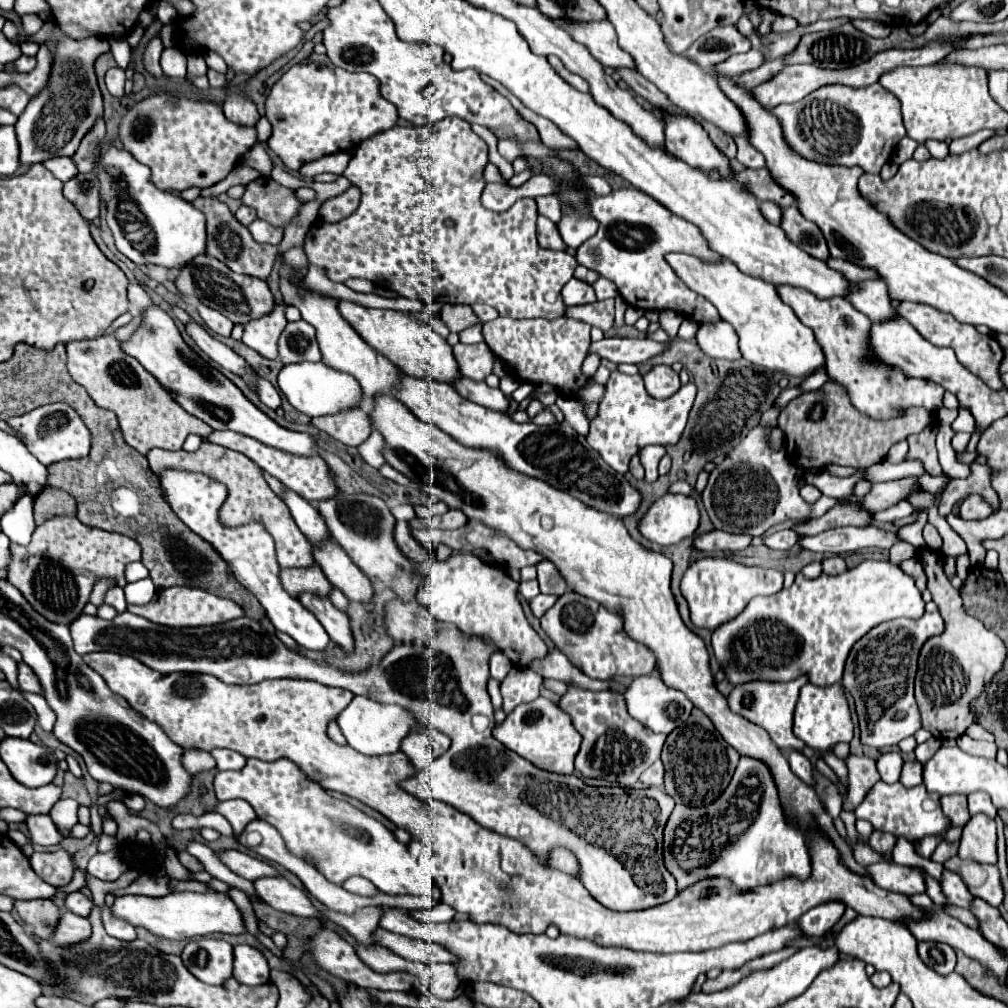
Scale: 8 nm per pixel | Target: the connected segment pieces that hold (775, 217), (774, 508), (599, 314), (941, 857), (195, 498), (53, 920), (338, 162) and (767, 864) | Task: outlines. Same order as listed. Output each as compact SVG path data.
M761 202L761 214L771 222L771 224L779 224L781 218L781 208L771 204L771 202Z
M773 404L759 420L759 424L735 446L721 464L709 474L707 488L701 494L703 506L709 514L709 520L717 530L725 530L731 534L747 534L757 538L765 534L771 526L781 524L785 520L801 520L801 518L819 518L827 510L831 510L839 500L821 496L821 502L807 504L799 494L799 484L795 480L797 468L789 462L785 450L773 450L769 446L767 430L777 428L777 418L781 408Z
M601 300L601 302L593 302L589 306L579 306L579 308L571 306L571 308L567 308L567 316L583 320L589 326L597 326L603 332L607 332L615 320L613 300Z
M941 842L939 846L937 846L937 850L933 852L933 856L931 856L931 860L933 862L945 862L947 858L951 858L951 854L955 854L957 852L957 844L955 846L951 846L949 842Z
M161 470L159 472L161 492L167 504L173 508L173 512L181 518L183 524L187 524L195 534L199 534L203 540L207 540L219 556L227 562L231 574L235 580L247 588L259 604L265 608L269 620L273 626L285 634L289 634L297 644L309 648L309 650L325 650L329 644L329 636L325 628L319 624L319 620L299 602L299 598L291 598L279 580L279 562L275 556L275 542L271 534L267 534L265 526L261 522L249 522L245 526L225 526L219 520L219 510L223 502L227 500L227 486L223 482L217 482L201 472L189 472L189 470Z
M17 900L15 910L19 912L25 924L33 926L33 936L51 940L55 926L61 918L61 910L51 900L31 900L31 902Z
M335 154L335 156L327 156L327 158L319 158L319 160L315 160L315 162L309 162L307 166L303 166L303 170L299 170L301 172L301 176L309 176L309 178L313 178L313 176L317 176L317 174L323 174L323 172L331 172L331 174L341 174L343 170L345 170L345 166L347 166L347 162L349 162L349 154Z
M741 758L731 784L713 804L699 808L685 804L675 806L663 830L663 858L667 870L677 880L679 890L685 890L705 878L727 878L739 890L753 890L755 886L771 884L791 876L799 880L807 880L811 876L811 856L807 840L799 828L785 822L785 812L781 808L771 772L763 766L763 762L753 758Z

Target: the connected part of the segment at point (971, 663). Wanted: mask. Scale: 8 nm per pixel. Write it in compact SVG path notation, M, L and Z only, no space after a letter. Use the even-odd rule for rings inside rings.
M921 548L917 550L917 558L927 574L927 588L933 596L933 602L939 606L939 612L945 620L945 630L939 636L931 636L919 652L915 698L921 712L923 728L935 738L943 740L965 734L969 724L975 722L975 714L969 710L969 702L977 698L977 694L991 680L991 676L1001 670L1005 646L995 632L987 630L977 618L969 616L963 610L959 590L951 586L943 572L945 556L937 550Z

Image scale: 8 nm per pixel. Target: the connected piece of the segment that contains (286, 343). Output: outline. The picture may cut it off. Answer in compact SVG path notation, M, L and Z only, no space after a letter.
M303 320L289 322L279 338L279 360L283 364L321 362L315 328Z

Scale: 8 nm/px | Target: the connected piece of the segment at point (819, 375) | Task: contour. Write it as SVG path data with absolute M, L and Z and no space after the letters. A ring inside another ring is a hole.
M821 368L821 370L817 370L813 376L805 378L803 384L801 384L801 388L803 388L805 392L809 392L809 390L819 390L819 388L821 388L825 382L829 382L829 380L831 380L831 378L829 378L827 370Z

